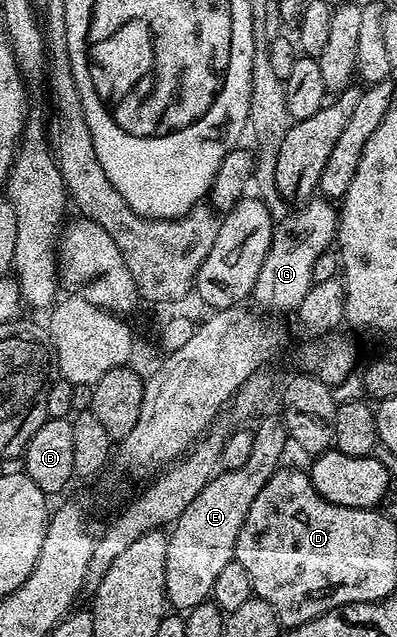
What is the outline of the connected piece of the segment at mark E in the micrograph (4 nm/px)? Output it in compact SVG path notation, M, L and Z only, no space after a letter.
M279 414L267 415L259 420L261 423L252 431L254 450L242 469L217 473L206 489L202 489L202 493L198 493L198 497L194 497L194 501L182 509L167 532L164 597L171 606L173 603L177 607L173 607L177 612L187 613L211 596L218 573L222 573L222 569L235 560L236 538L242 529L242 521L246 521L246 513L250 513L250 505L254 505L254 497L262 493L262 485L266 485L266 481L270 481L272 474L282 466L280 458L284 450L290 447L288 430Z

